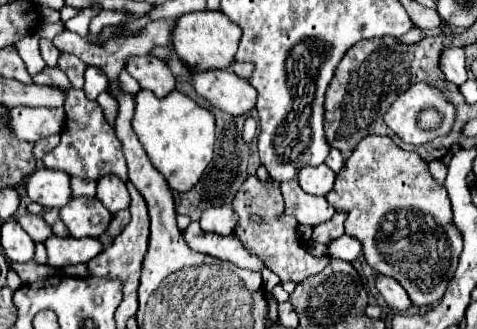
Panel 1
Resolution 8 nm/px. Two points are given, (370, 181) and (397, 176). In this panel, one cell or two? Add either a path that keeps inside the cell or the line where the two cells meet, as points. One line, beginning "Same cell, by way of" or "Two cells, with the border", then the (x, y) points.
Same cell, by way of (386, 184)

